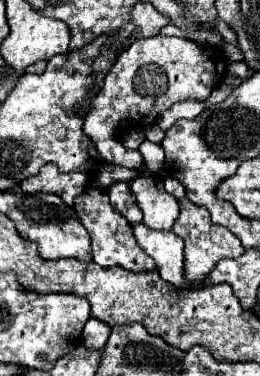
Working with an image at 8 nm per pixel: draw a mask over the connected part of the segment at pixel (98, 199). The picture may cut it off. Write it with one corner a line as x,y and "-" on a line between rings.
86,189
78,199
74,199
74,209
82,221
82,225
88,229
92,239
92,259
94,263
102,267
122,267
132,273
140,271
154,271
154,261
138,247
130,223
110,207
106,189

